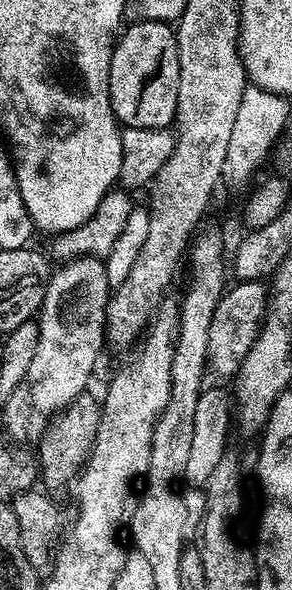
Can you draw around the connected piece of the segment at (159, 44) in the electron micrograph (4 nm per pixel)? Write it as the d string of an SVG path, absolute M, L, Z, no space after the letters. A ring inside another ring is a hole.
M143 18L141 22L132 24L130 28L127 26L117 36L110 66L110 104L115 119L123 128L160 130L174 123L176 113L176 93L180 89L178 36L169 22L148 18Z

